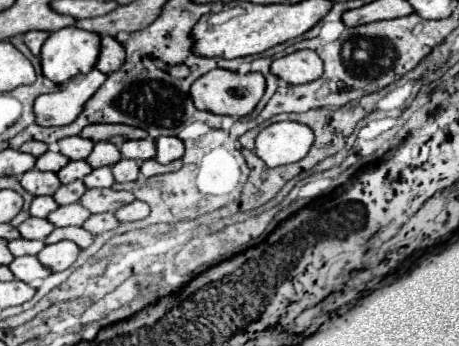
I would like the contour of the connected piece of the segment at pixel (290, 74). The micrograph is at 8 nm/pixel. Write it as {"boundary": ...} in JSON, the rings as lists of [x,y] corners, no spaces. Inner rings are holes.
{"boundary":[[[294,51],[290,55],[278,57],[272,61],[272,73],[284,79],[290,85],[300,85],[300,83],[310,83],[322,75],[322,59],[310,51]]]}

